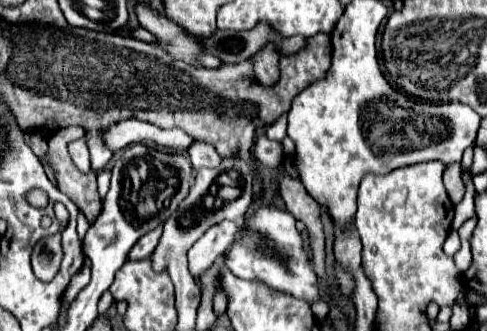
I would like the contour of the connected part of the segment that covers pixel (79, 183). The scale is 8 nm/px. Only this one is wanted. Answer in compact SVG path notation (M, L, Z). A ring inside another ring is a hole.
M81 127L63 129L49 137L49 161L57 173L59 191L63 191L89 221L93 221L101 211L101 199L97 193L97 175L93 171L81 173L67 153L67 145L73 139L83 137Z

